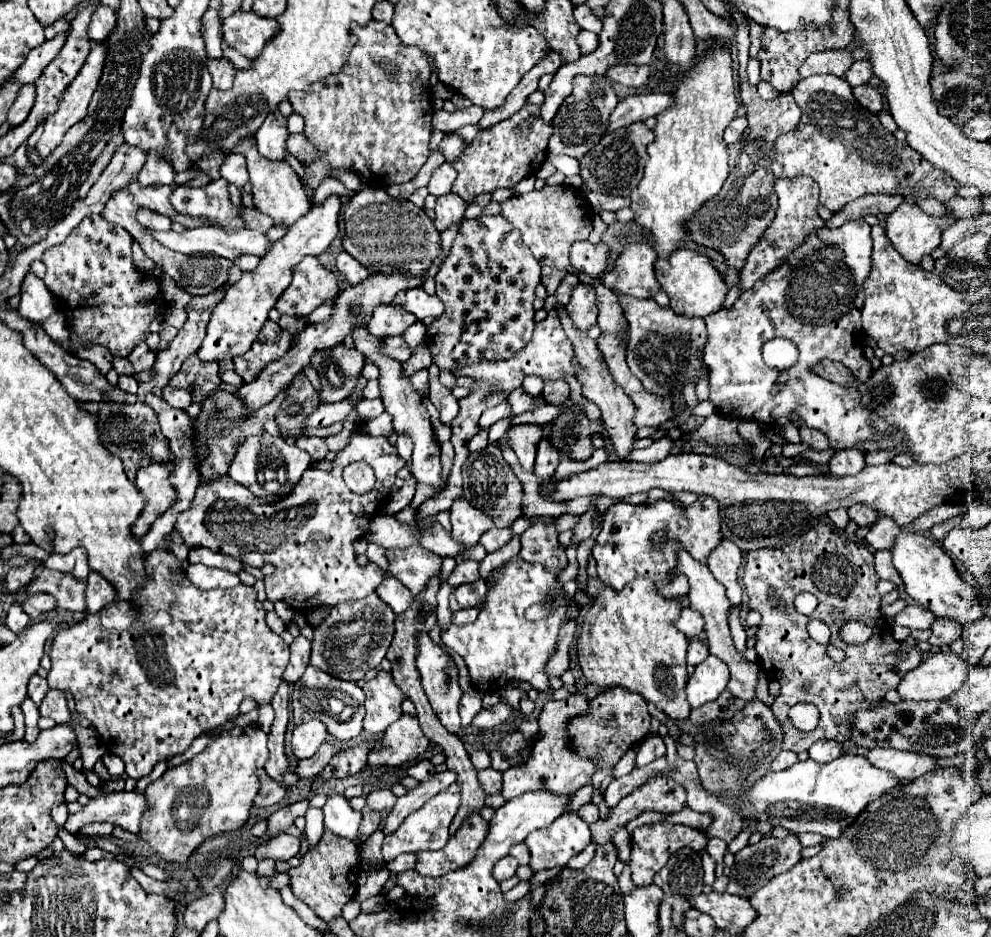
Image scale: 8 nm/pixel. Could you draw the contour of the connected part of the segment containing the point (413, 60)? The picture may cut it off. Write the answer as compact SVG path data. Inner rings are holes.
M371 20L367 26L359 26L353 24L352 33L359 36L359 40L353 46L348 60L342 66L341 71L338 74L331 74L329 78L325 80L319 80L311 84L310 92L290 92L288 99L291 102L294 112L301 114L305 118L305 136L315 144L319 146L325 156L313 164L307 166L307 180L305 180L305 186L315 190L321 180L329 174L329 168L351 168L355 172L361 174L361 178L369 184L369 186L377 186L377 188L387 188L391 184L399 184L399 182L409 182L411 178L417 176L419 168L425 164L425 160L431 156L434 150L429 148L429 142L431 142L431 88L429 88L429 76L431 76L431 68L429 68L429 62L427 62L427 54L421 50L421 48L413 48L413 46L403 46L401 40L395 36L395 30L391 28L391 24L387 22L377 22L377 20Z

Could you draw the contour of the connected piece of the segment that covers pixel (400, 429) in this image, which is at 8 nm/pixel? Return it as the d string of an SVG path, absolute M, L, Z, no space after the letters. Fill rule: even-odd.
M365 326L355 328L353 340L355 340L357 352L363 352L367 360L375 362L381 368L381 376L379 376L381 400L385 404L385 410L393 416L395 432L397 434L405 434L405 436L409 436L413 440L415 448L413 448L413 458L411 458L411 474L417 478L417 482L423 482L423 484L433 484L435 486L435 484L445 482L445 478L441 476L441 448L439 448L437 436L435 436L435 432L431 428L431 420L429 420L427 408L421 404L419 394L413 390L411 382L401 376L401 362L397 362L393 358L387 358L387 356L381 356L377 352L379 338L371 336Z

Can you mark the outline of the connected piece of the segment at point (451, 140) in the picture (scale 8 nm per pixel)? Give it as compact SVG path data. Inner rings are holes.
M457 132L446 133L439 144L438 148L445 157L447 162L455 162L459 160L459 156L463 154L463 151L469 146L469 142L463 142Z

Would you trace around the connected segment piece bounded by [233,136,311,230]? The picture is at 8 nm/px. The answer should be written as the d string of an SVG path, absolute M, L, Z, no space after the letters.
M247 138L241 144L237 144L233 148L233 152L239 152L247 158L247 170L251 176L251 184L253 184L253 202L255 208L267 216L273 218L275 226L281 228L291 228L291 224L295 224L295 220L299 220L301 216L305 216L311 208L311 200L305 192L305 186L301 182L301 178L293 172L293 168L287 162L271 162L267 158L263 158L255 146L255 138Z

